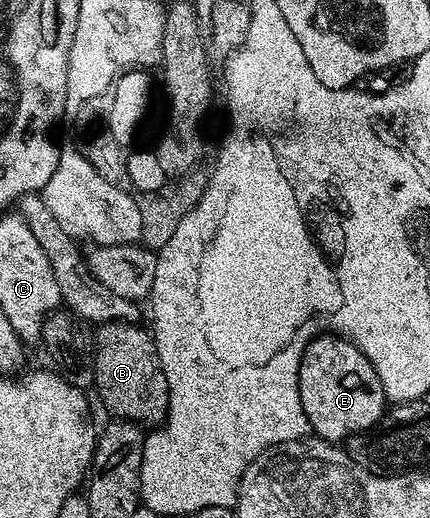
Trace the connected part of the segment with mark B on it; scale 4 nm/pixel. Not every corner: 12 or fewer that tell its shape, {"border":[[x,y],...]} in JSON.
{"border":[[126,320],[99,325],[94,391],[113,417],[168,418],[156,339]]}

